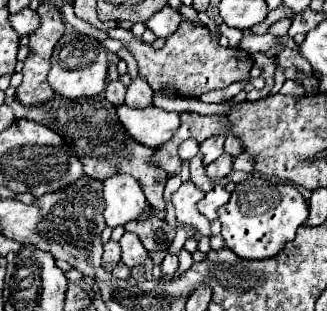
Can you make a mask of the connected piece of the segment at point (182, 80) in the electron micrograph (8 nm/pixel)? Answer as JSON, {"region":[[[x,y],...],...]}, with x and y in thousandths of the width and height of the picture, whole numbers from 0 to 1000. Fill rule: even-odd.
{"region":[[[557,68],[544,100],[526,119],[514,119],[502,151],[489,158],[471,158],[428,119],[410,119],[404,100],[367,87],[330,106],[336,119],[373,132],[373,145],[410,177],[410,190],[422,196],[422,241],[440,248],[471,293],[520,286],[544,312],[612,318],[618,299],[654,286],[691,286],[709,267],[765,254],[765,225],[777,206],[768,177],[740,158],[673,151],[667,119],[648,113],[630,80],[593,80],[581,68]]]}

